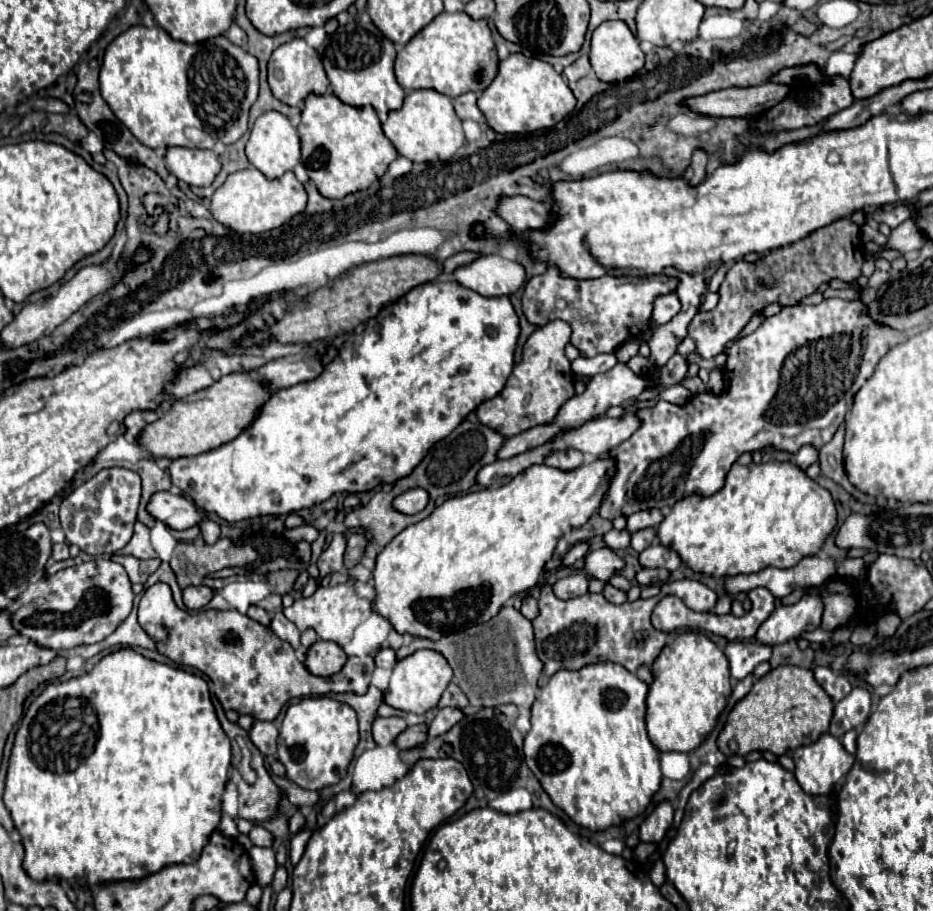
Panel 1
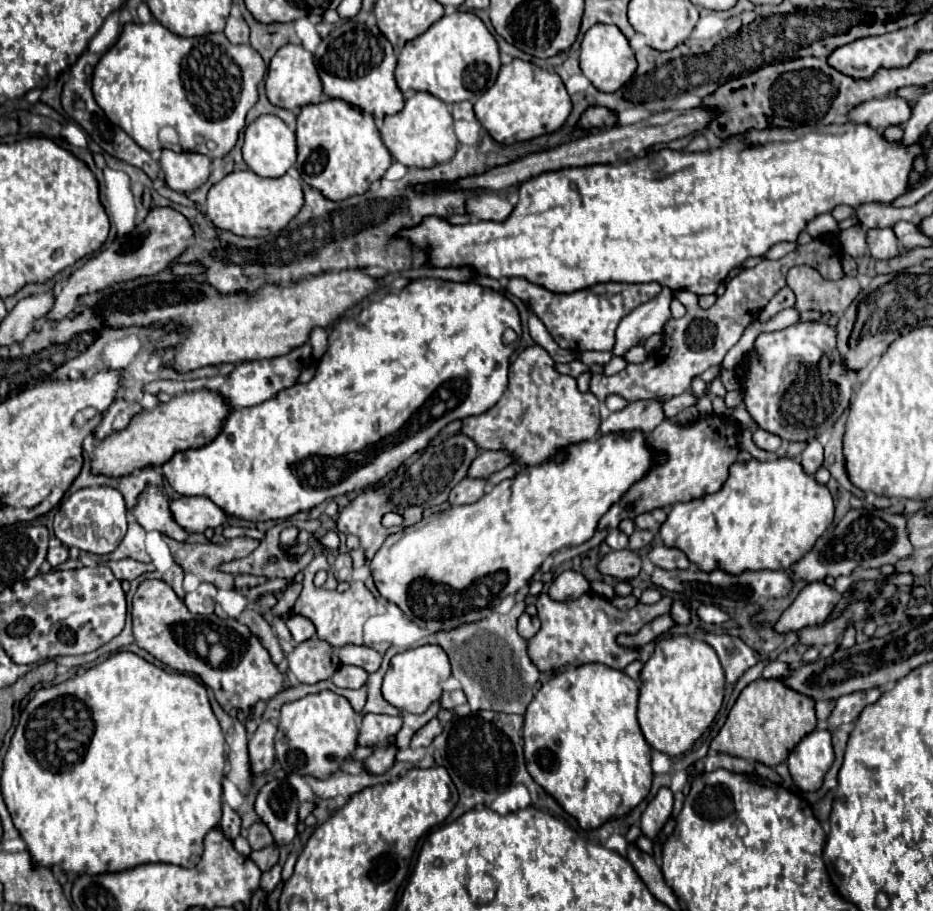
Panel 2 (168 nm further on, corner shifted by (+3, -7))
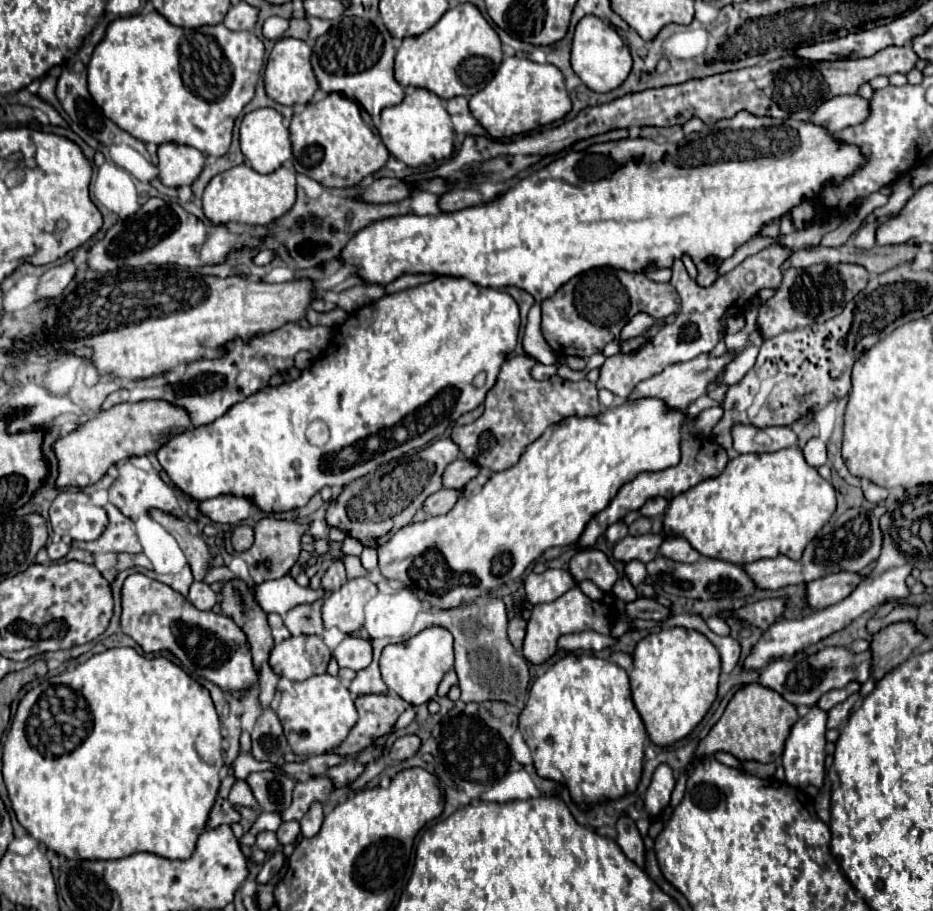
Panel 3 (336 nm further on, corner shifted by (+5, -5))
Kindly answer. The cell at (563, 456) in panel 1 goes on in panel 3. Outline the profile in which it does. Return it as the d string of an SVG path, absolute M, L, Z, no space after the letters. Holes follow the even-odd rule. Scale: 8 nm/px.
M529 355L507 359L501 365L495 387L485 397L483 415L469 425L453 427L451 439L461 447L461 453L479 467L491 471L509 469L549 425L559 423L565 417L595 417L599 413L597 387L591 381L567 381L557 375L545 381L535 381L531 377L531 367L535 367L535 363L537 361Z

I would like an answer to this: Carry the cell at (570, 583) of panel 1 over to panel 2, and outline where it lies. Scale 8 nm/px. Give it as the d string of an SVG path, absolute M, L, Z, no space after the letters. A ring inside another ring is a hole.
M563 571L561 575L557 575L553 579L553 583L547 589L547 595L553 601L569 601L569 599L577 599L583 593L587 593L591 589L589 581L575 571Z

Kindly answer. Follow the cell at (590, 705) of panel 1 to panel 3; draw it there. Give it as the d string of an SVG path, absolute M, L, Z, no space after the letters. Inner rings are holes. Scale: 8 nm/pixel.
M575 653L551 663L549 669L535 679L529 691L529 701L519 715L519 731L531 749L537 775L565 785L579 809L635 793L641 781L645 761L643 745L647 741L647 733L631 699L629 675L615 663Z

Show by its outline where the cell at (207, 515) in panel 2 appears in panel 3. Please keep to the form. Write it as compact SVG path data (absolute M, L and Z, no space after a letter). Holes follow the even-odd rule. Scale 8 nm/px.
M219 495L215 499L199 501L197 507L205 517L209 517L215 523L235 525L249 517L253 503L249 499L241 499L241 497L233 497L233 495Z

